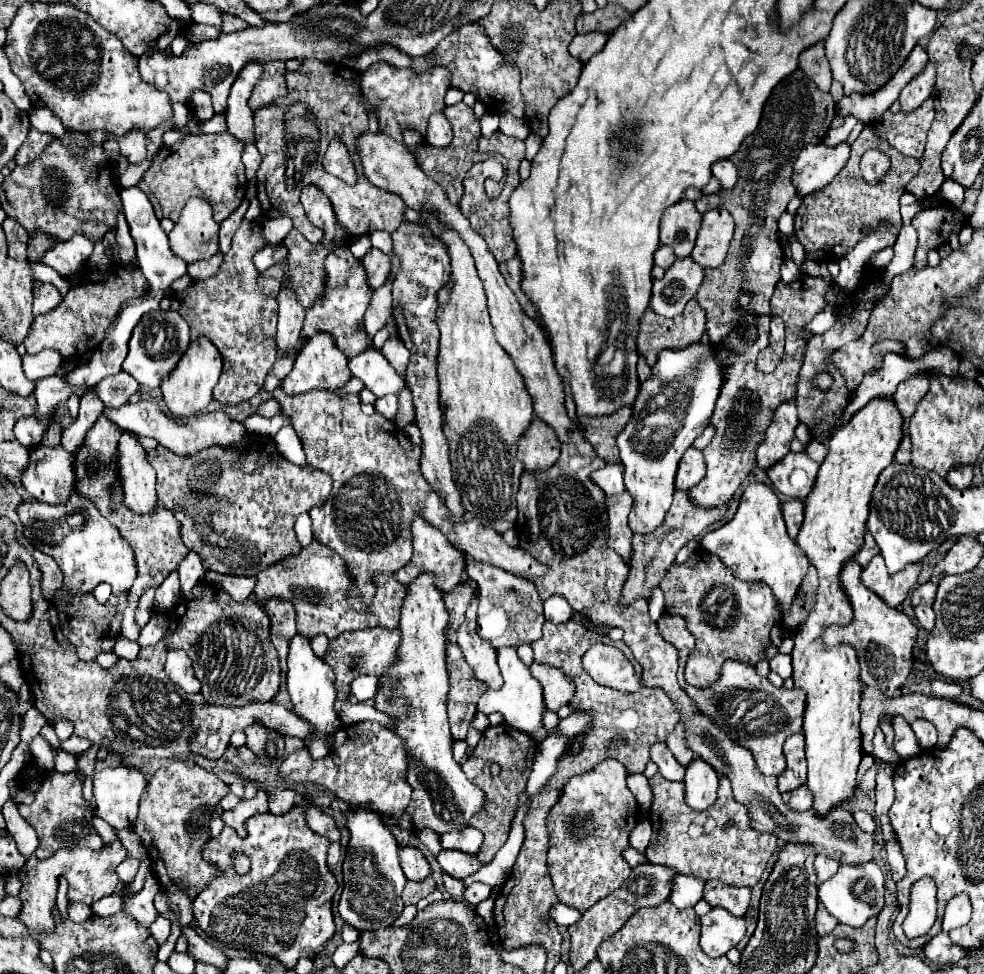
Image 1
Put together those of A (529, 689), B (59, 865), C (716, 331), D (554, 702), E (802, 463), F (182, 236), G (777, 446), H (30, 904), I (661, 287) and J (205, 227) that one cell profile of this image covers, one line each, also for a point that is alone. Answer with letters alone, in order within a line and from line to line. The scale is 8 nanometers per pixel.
A
B H
C
D
E
F J
G
I

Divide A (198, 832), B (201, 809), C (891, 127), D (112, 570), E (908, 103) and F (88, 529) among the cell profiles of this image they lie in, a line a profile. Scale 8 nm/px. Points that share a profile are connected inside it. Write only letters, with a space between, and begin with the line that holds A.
A B
C
D F
E

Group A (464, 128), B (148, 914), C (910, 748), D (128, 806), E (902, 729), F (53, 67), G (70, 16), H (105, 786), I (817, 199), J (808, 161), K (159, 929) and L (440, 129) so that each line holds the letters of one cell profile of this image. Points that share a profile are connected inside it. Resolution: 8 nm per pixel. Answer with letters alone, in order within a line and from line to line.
A
B
C E
D H
F G
I
J
K
L

